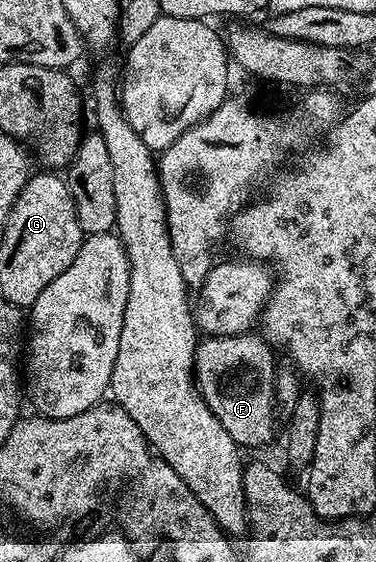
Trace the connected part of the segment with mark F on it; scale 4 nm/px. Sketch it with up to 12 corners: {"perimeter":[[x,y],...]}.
{"perimeter":[[211,335],[193,377],[242,449],[277,427],[274,348]]}

